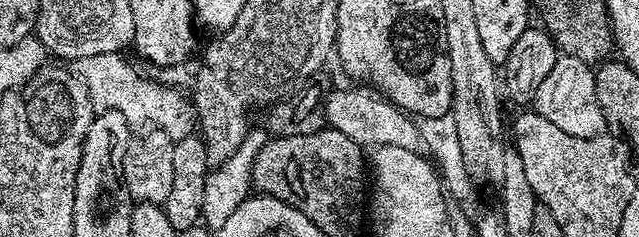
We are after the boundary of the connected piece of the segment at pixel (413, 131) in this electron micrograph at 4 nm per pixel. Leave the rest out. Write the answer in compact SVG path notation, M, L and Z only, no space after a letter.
M337 89L330 97L328 94L323 101L326 126L347 135L347 139L362 147L390 145L407 147L407 151L420 150L423 145L420 124L404 109L397 108L392 101L369 89Z

